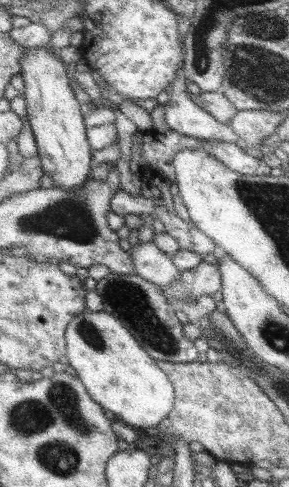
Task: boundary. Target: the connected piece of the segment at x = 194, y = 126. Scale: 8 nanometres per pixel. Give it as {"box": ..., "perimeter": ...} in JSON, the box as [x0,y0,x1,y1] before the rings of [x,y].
{"box":[161,67,240,143],"perimeter":[[[181,67],[174,83],[168,88],[170,101],[161,105],[164,107],[164,118],[170,130],[200,141],[240,143],[238,134],[228,125],[216,121],[191,98],[187,82]]]}

